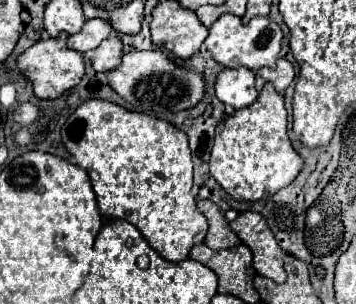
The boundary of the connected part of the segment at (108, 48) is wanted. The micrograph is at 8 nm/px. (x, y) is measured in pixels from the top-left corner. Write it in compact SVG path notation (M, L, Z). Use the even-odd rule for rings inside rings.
M114 34L106 38L98 48L94 48L92 68L96 72L110 72L118 68L122 62L122 40Z

